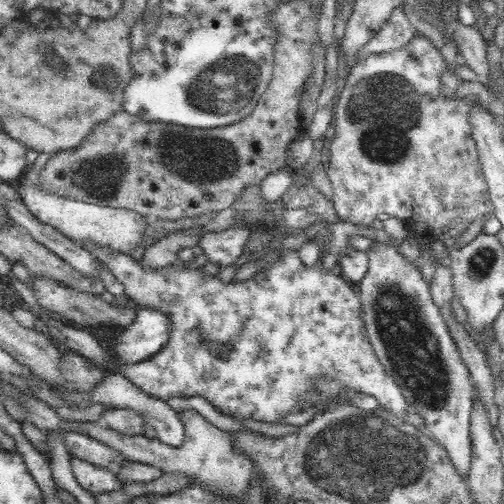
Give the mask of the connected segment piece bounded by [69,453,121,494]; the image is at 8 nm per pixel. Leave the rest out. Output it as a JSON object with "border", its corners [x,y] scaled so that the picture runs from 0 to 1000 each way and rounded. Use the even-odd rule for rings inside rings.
{"border":[[[141,899],[137,919],[147,944],[183,978],[198,980],[240,970],[222,931],[206,923],[190,923],[173,911],[163,913]]]}

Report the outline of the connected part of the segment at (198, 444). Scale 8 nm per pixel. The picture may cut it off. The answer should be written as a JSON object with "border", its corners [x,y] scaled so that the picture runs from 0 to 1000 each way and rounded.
{"border":[[[50,782],[44,784],[56,796],[56,815],[60,815],[56,823],[63,827],[63,837],[83,855],[153,857],[208,881],[218,891],[228,891],[248,911],[321,927],[323,937],[359,937],[365,944],[383,944],[387,956],[417,958],[421,966],[433,966],[433,970],[452,974],[452,978],[472,978],[472,982],[480,978],[484,982],[492,972],[500,927],[506,919],[488,905],[460,897],[460,885],[468,881],[462,871],[466,859],[433,851],[385,810],[353,813],[351,823],[365,849],[365,869],[357,889],[345,889],[312,869],[296,871],[282,861],[244,863],[232,853],[214,849],[210,839],[198,831],[187,837],[163,837],[127,827],[127,823],[115,819],[111,810],[99,808],[77,792],[67,794],[67,790],[54,788]]]}

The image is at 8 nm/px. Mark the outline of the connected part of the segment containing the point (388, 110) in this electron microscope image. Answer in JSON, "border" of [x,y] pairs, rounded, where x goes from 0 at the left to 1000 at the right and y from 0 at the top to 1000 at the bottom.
{"border":[[[821,75],[813,95],[790,99],[778,107],[734,105],[718,119],[700,121],[692,133],[690,153],[679,171],[679,183],[667,218],[665,272],[657,286],[655,317],[651,321],[649,347],[657,357],[659,385],[655,397],[661,401],[663,417],[679,440],[694,440],[706,448],[732,450],[738,454],[738,440],[750,435],[756,425],[770,423],[786,427],[810,440],[821,444],[827,437],[845,437],[861,454],[889,460],[903,476],[913,476],[925,450],[933,440],[954,429],[976,429],[978,409],[966,375],[966,361],[960,353],[950,310],[946,308],[946,290],[935,272],[935,258],[929,246],[929,214],[940,198],[905,198],[899,194],[877,194],[873,190],[873,153],[877,141],[889,133],[881,113],[863,89],[851,77]]]}

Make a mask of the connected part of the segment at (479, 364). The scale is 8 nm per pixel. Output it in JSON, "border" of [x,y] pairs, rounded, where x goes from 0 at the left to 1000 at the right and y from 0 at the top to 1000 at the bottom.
{"border":[[[915,639],[907,649],[907,667],[901,671],[911,683],[917,704],[921,704],[921,716],[935,736],[940,760],[950,760],[952,780],[968,804],[968,815],[972,815],[972,835],[976,835],[976,843],[984,845],[992,833],[992,808],[978,788],[976,748],[972,748],[972,736],[968,736],[958,712],[960,698],[946,690],[942,667],[931,665],[933,661],[923,659],[923,643]]]}

